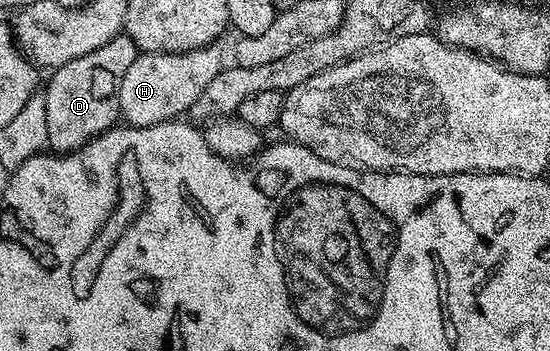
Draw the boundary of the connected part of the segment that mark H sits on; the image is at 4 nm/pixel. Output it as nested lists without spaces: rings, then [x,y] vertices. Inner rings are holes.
[[[219,47],[189,52],[145,52],[126,70],[120,87],[120,115],[133,128],[145,128],[183,117],[198,102],[202,90],[214,82],[226,60]],[[184,112],[184,113],[183,113]],[[128,119],[128,120],[127,120]]]

